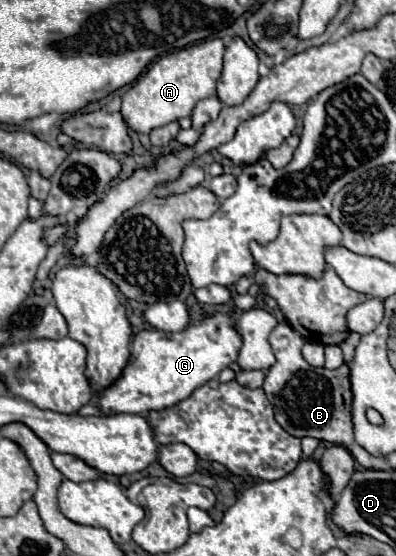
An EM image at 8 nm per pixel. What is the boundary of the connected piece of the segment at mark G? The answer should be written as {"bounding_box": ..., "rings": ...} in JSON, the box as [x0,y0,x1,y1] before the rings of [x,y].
{"bounding_box":[99,312,243,414],"rings":[[[213,312],[201,318],[197,324],[189,324],[185,330],[175,334],[165,334],[161,330],[141,330],[133,338],[133,350],[129,364],[125,366],[121,378],[99,394],[99,404],[103,414],[145,414],[149,410],[163,410],[175,406],[177,402],[189,398],[195,388],[203,386],[207,380],[215,378],[223,368],[237,360],[237,354],[243,346],[243,338],[235,328],[235,322],[227,312]]]}

